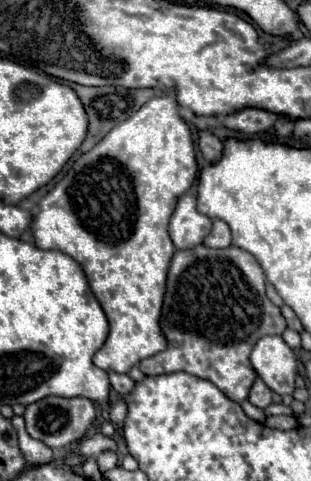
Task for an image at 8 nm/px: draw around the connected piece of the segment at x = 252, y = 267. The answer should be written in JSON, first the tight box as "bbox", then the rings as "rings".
{"bbox":[140,244,286,402],"rings":[[[200,244],[192,252],[176,252],[164,294],[160,328],[168,342],[166,350],[140,362],[146,376],[188,372],[210,380],[230,400],[242,402],[248,396],[256,372],[250,366],[254,344],[266,334],[282,334],[286,320],[264,292],[264,272],[250,252],[236,246],[212,250]]]}

